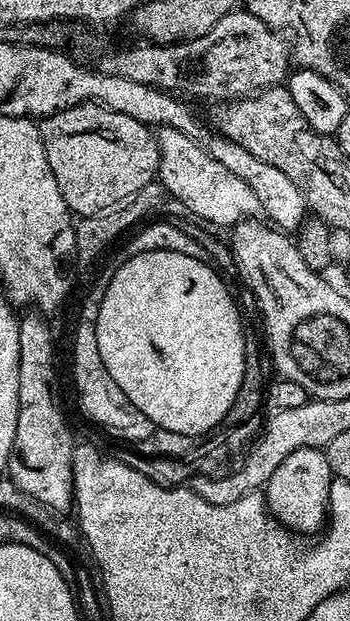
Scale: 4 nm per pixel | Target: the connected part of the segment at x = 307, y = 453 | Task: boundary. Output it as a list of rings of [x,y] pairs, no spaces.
[[[324,449],[293,450],[293,454],[289,454],[289,458],[285,458],[281,466],[277,466],[273,478],[269,478],[265,485],[265,499],[272,516],[296,534],[318,533],[329,515],[327,503],[332,479],[331,467]]]

